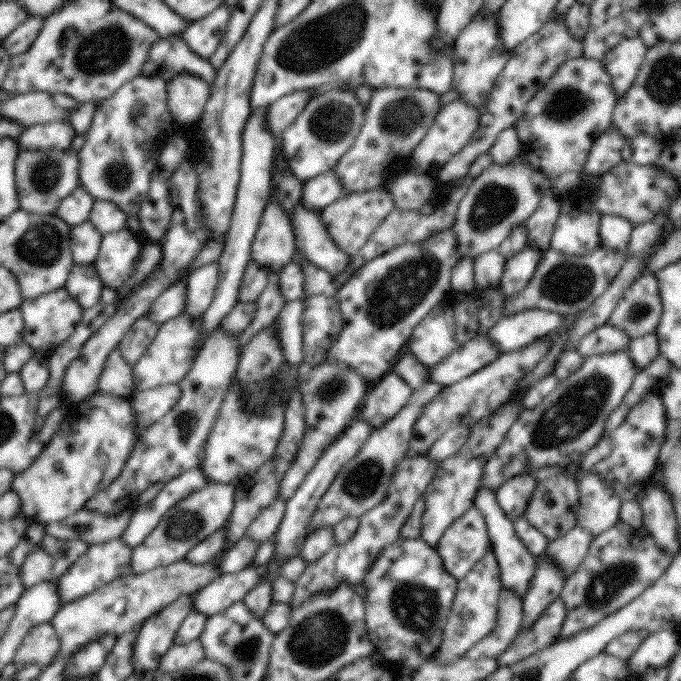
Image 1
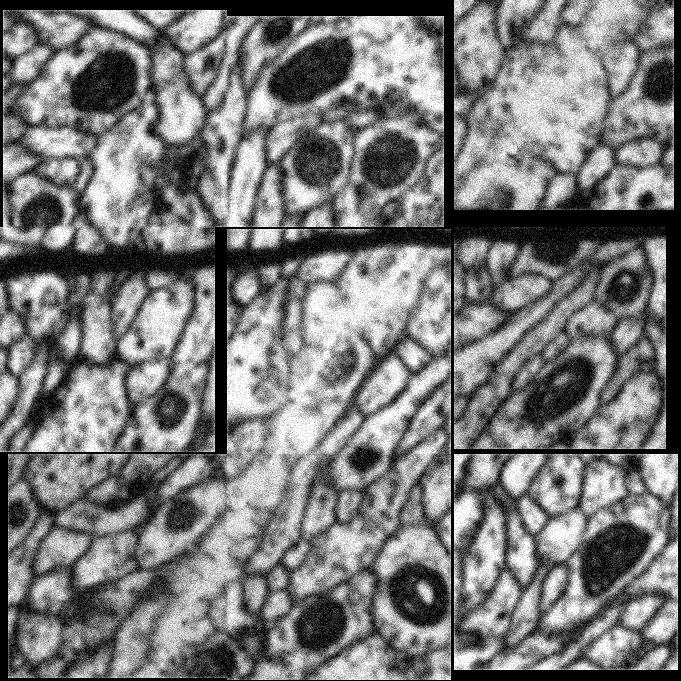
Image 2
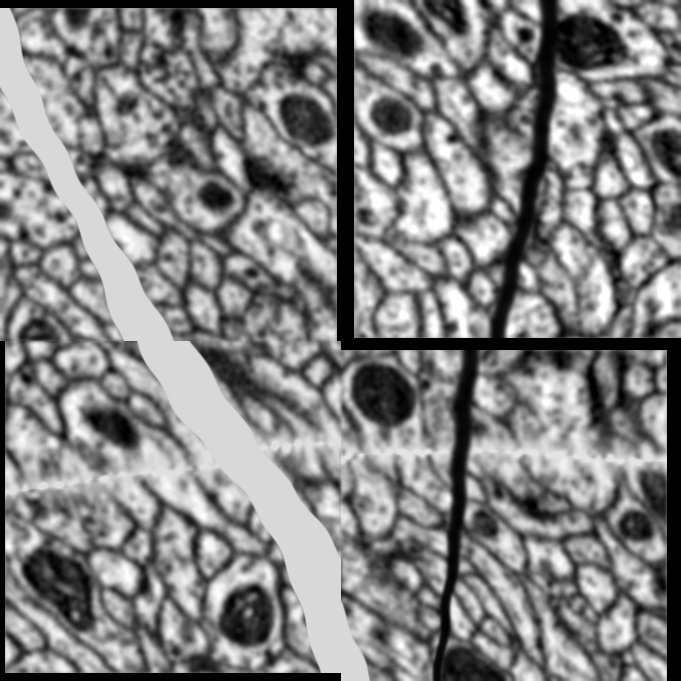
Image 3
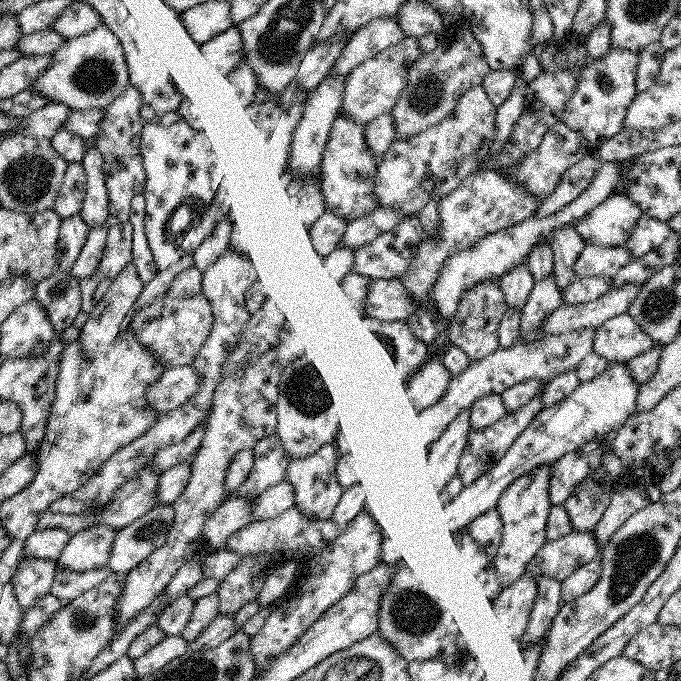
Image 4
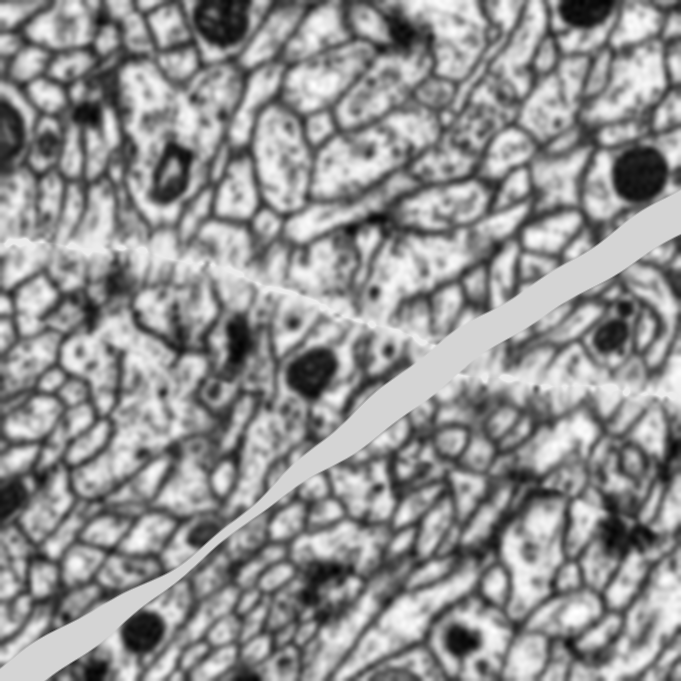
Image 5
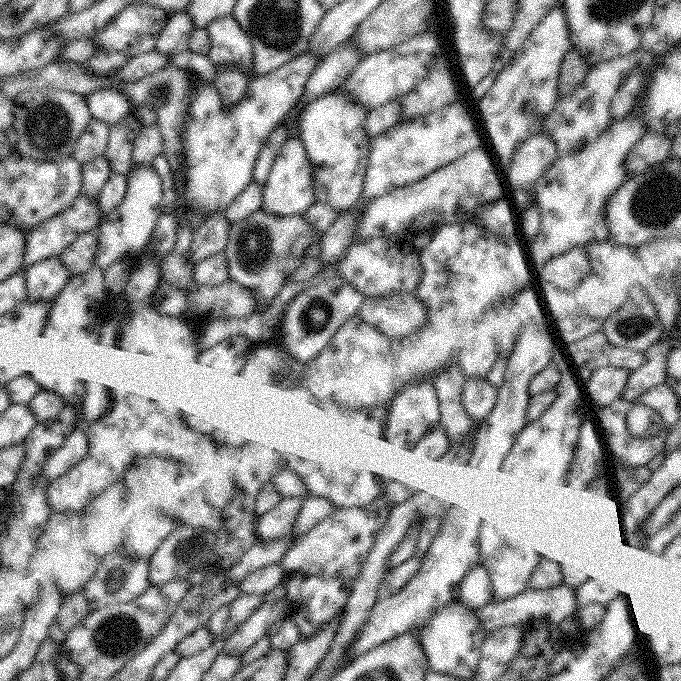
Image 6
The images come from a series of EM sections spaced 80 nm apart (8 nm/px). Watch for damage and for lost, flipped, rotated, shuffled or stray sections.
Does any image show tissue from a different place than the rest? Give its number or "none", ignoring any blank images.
none

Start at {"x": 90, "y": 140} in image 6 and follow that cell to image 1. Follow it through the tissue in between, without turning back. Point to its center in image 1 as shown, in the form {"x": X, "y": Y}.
{"x": 76, "y": 210}

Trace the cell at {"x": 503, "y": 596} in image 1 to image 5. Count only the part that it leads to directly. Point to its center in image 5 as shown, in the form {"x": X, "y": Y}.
{"x": 526, "y": 660}

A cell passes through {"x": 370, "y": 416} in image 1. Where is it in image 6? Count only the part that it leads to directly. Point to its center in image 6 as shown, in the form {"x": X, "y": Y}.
{"x": 413, "y": 415}

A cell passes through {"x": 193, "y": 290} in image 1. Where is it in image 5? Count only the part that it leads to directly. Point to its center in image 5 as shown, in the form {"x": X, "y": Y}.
{"x": 194, "y": 215}

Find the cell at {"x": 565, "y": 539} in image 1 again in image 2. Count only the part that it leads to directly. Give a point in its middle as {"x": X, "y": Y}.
{"x": 562, "y": 536}

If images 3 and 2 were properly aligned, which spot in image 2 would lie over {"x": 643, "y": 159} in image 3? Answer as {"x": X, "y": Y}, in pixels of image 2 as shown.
{"x": 70, "y": 220}

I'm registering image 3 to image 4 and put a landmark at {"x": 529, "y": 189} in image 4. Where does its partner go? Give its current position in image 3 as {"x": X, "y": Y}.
{"x": 209, "y": 212}

